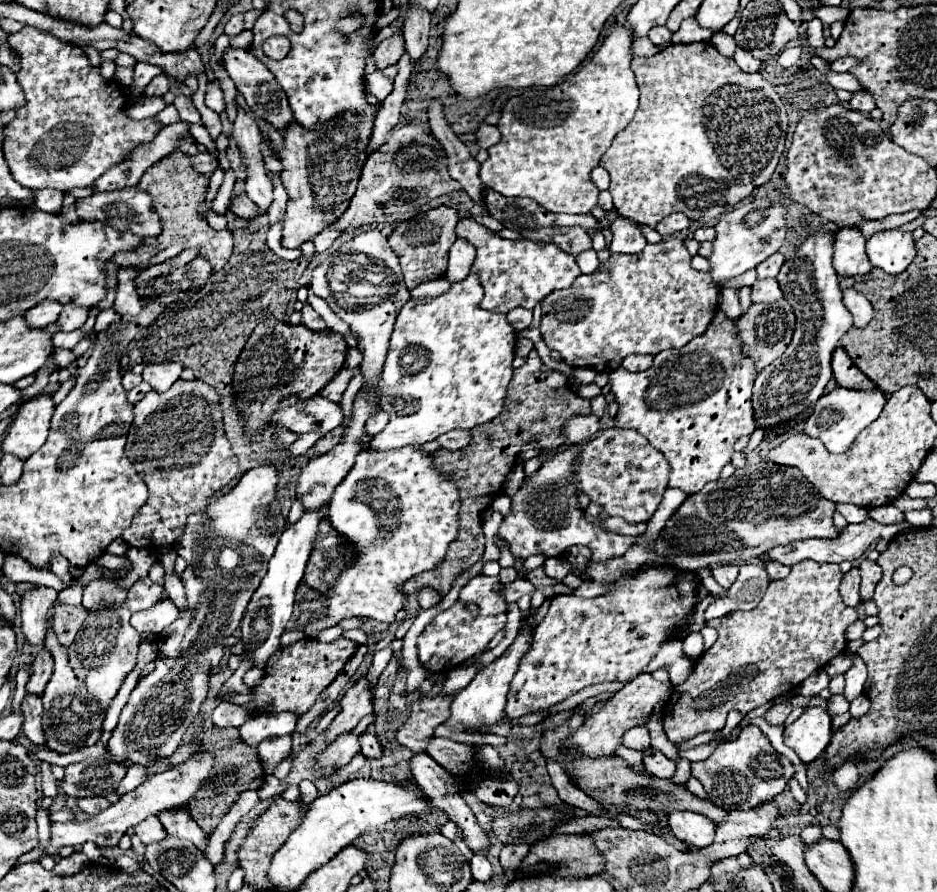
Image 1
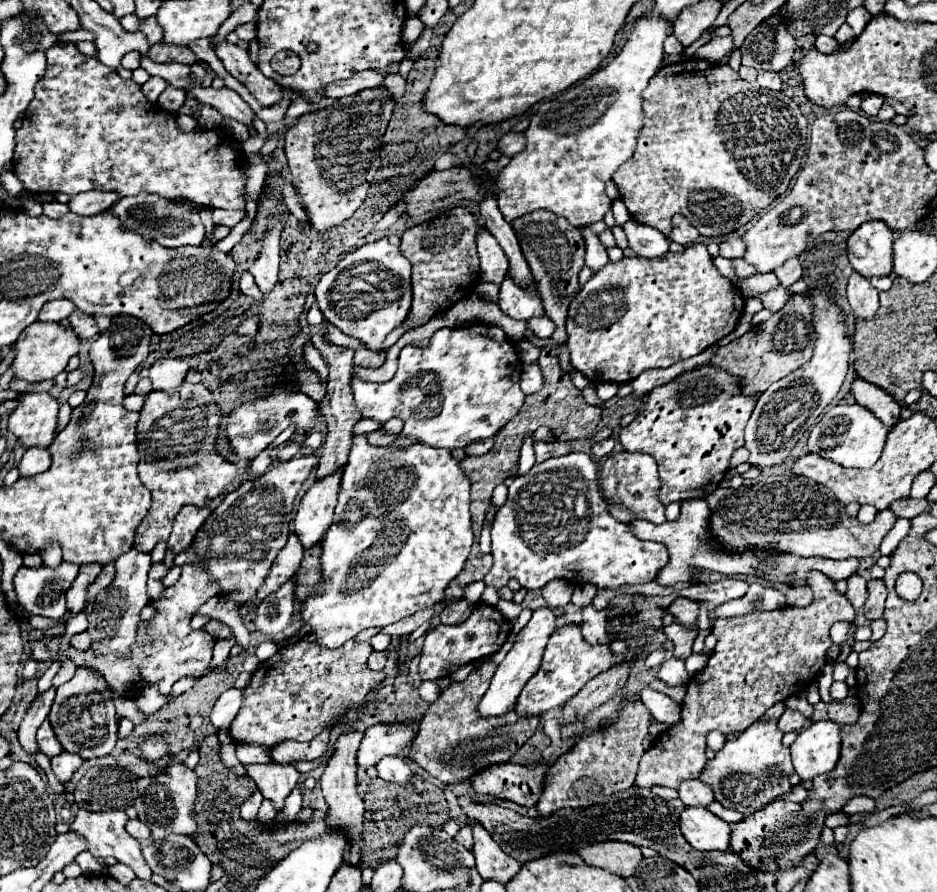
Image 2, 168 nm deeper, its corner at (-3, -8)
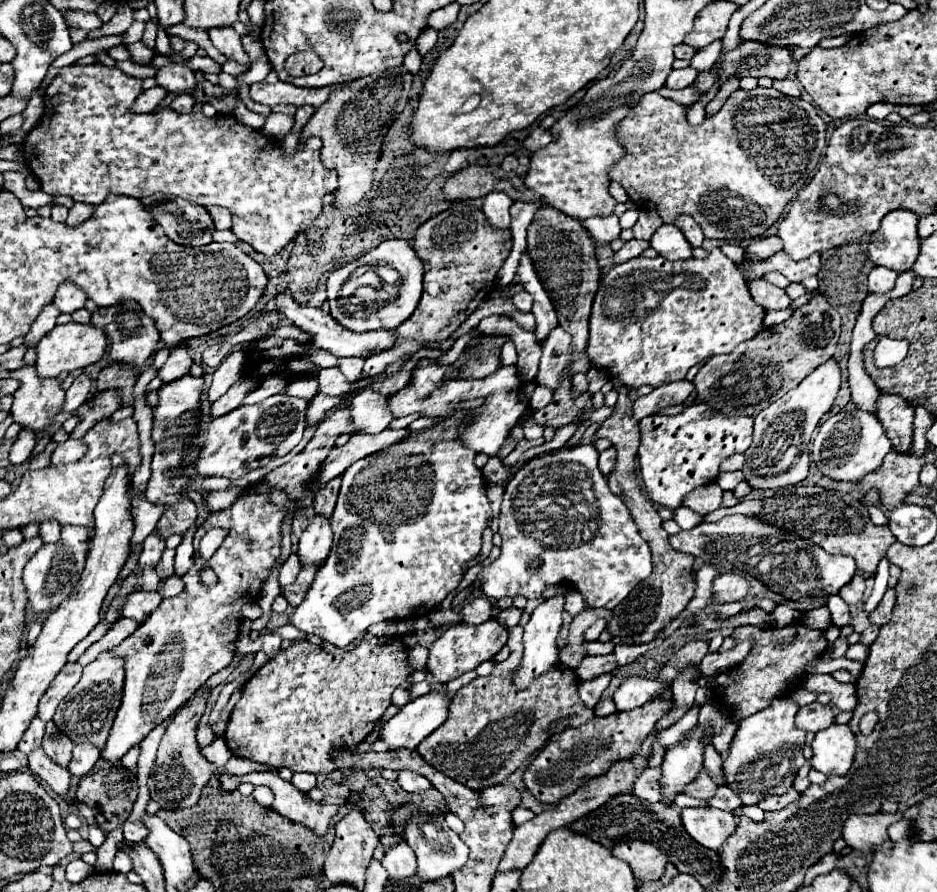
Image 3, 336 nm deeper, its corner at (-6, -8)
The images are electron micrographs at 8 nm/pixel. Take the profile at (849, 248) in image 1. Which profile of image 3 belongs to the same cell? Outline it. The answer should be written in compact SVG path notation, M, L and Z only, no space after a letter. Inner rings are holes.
M897 209L883 217L881 227L867 245L867 257L875 265L891 267L893 271L907 271L919 253L915 213Z

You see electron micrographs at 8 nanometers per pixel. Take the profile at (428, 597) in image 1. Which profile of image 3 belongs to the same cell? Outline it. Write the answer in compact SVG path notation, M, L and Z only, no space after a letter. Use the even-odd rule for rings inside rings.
M473 597L461 609L461 623L479 625L491 619L491 603L487 597Z

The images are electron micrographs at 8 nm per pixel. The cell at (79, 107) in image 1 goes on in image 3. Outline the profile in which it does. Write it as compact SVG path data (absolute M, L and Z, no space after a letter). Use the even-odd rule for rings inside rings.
M101 63L69 65L55 75L43 95L43 119L21 145L27 165L45 193L69 195L73 201L95 205L103 203L109 195L141 199L153 193L171 193L195 205L221 205L241 217L241 237L237 239L271 257L299 231L311 227L311 219L323 207L323 195L337 189L337 175L329 173L319 161L321 141L317 137L307 139L305 145L299 145L295 157L285 159L277 143L271 143L261 131L239 123L233 115L205 117L201 111L179 115L171 107L139 115L131 107L141 91L141 79Z

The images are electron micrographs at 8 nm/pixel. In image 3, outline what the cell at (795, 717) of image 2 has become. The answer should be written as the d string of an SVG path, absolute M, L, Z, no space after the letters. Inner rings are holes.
M811 703L811 705L805 705L797 711L795 725L803 731L817 733L821 729L827 729L833 723L833 717L835 717L835 711L831 711L829 705Z

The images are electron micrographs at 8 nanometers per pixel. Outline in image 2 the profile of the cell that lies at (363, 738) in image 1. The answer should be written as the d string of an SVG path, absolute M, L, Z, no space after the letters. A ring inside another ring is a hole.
M388 757L388 759L382 759L378 765L378 777L384 779L384 781L390 781L390 783L400 783L404 785L414 773L412 769L400 759L400 757Z

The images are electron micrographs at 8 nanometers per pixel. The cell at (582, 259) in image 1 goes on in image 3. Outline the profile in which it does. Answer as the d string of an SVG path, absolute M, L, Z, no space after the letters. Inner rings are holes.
M615 213L605 215L605 217L591 217L583 221L583 227L589 231L595 243L611 243L613 239L619 237L621 227L619 227L619 217Z

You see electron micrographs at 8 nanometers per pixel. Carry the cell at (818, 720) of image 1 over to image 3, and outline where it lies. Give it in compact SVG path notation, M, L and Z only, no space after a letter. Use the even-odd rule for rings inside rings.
M831 723L831 727L817 731L811 741L811 767L825 775L845 775L855 755L855 735L847 725Z

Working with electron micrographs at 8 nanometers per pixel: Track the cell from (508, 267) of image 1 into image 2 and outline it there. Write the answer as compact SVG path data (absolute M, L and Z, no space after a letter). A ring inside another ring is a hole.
M506 277L502 281L502 285L500 285L500 301L498 301L498 305L512 319L528 321L532 317L542 315L542 303L540 303L538 291L518 287L510 277Z

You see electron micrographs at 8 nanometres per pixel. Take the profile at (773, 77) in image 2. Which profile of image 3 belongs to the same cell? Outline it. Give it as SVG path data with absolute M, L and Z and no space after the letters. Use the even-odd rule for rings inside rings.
M775 79L773 81L773 87L777 91L781 91L783 95L789 95L789 97L799 97L799 85L793 81L793 79Z

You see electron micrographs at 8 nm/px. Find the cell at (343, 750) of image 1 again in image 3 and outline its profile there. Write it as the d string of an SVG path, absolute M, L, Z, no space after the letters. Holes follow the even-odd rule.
M427 693L401 707L401 711L383 723L379 739L393 751L415 749L447 719L449 699L445 693Z

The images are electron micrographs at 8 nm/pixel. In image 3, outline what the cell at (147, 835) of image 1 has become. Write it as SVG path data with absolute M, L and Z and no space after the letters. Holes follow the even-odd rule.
M139 821L139 823L125 823L123 825L123 835L127 841L131 843L137 843L137 841L143 841L147 837L147 827Z

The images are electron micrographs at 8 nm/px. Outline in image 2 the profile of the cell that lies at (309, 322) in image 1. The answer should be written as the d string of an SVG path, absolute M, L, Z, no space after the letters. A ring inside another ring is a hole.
M312 335L312 345L320 351L320 355L324 357L328 369L330 369L330 383L328 383L328 391L326 397L320 401L320 413L326 417L328 423L328 433L326 433L326 443L322 447L322 455L320 455L320 465L316 469L316 479L324 479L326 475L334 473L336 467L344 467L348 461L348 453L352 447L352 427L362 419L360 409L354 405L354 397L352 397L352 389L350 389L350 379L352 379L352 369L354 369L354 351L344 351L338 345L326 343L322 335Z

